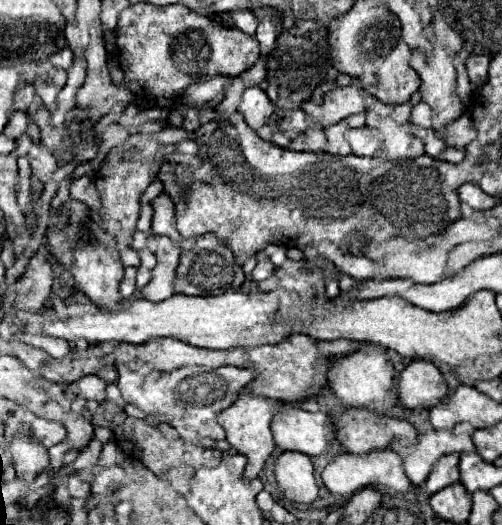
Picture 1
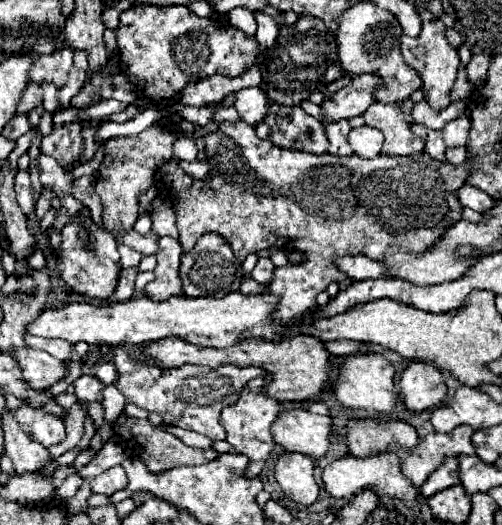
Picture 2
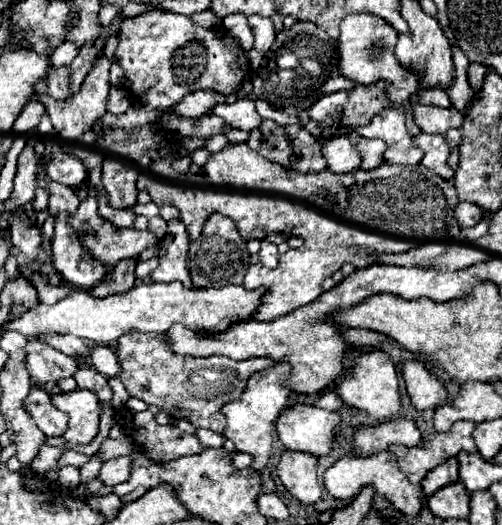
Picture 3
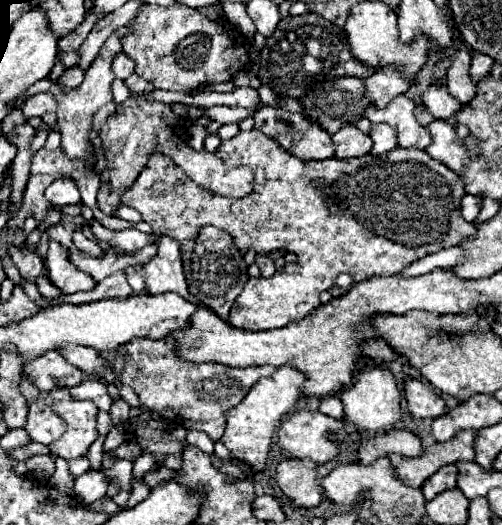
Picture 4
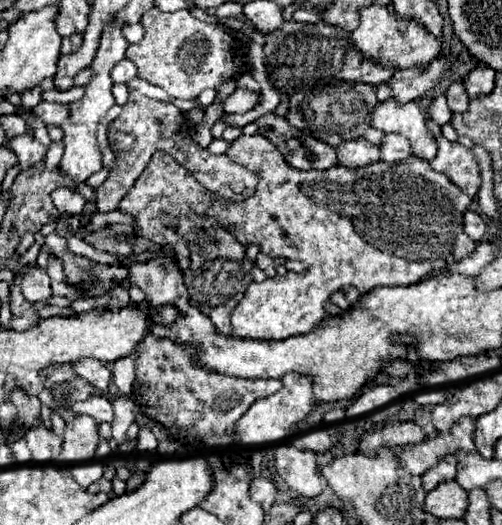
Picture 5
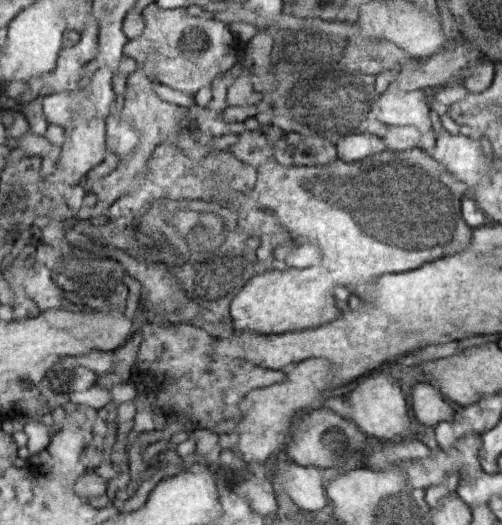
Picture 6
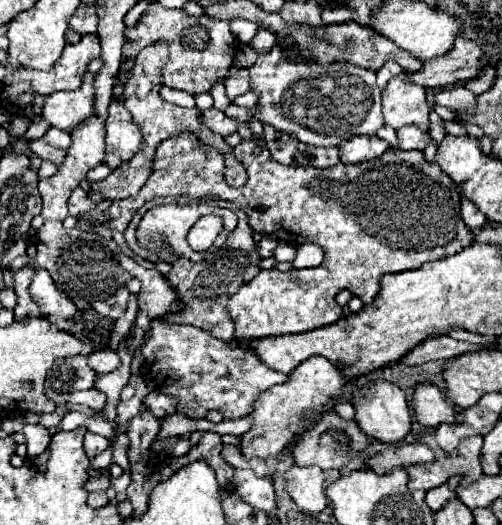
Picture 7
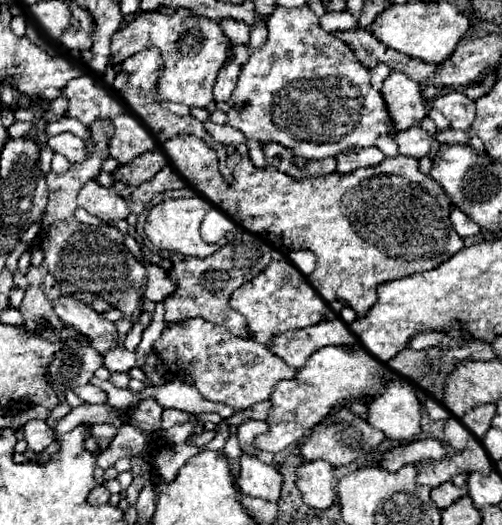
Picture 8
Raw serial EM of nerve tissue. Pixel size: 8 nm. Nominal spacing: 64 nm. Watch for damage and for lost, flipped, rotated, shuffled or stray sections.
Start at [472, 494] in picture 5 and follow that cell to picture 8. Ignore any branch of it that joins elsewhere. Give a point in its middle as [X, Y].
[493, 520]

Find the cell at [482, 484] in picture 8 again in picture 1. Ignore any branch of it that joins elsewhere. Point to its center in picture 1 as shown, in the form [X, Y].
[474, 470]

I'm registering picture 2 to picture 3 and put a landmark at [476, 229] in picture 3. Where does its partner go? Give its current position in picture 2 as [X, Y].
[480, 216]

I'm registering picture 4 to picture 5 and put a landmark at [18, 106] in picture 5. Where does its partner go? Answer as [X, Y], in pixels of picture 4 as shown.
[17, 100]

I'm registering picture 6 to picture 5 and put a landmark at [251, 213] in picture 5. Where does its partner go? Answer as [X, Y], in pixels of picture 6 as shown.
[250, 209]

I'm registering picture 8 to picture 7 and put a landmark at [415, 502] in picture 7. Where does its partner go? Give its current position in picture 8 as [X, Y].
[422, 496]

